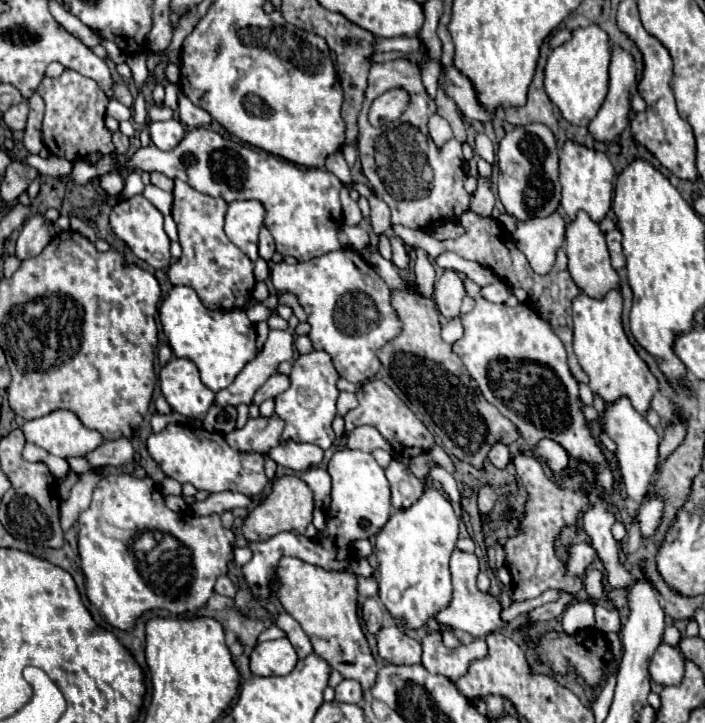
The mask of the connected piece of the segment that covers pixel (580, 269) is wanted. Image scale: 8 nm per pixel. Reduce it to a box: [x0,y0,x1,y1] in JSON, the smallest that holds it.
[564,212,620,300]

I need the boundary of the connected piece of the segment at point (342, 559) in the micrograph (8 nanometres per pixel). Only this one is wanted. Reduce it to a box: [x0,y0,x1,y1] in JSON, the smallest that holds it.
[240,448,392,600]

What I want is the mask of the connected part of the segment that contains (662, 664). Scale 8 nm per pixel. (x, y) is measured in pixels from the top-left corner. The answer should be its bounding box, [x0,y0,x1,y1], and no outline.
[648,642,684,686]

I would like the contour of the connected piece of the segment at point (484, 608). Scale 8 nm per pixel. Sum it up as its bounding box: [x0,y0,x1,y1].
[436,548,508,638]

